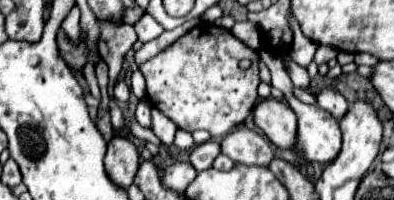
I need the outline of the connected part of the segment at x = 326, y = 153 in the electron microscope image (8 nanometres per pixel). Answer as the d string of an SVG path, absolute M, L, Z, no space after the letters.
M287 95L287 102L299 120L297 138L293 152L307 162L329 162L341 150L339 122L319 106L299 102L293 95Z

